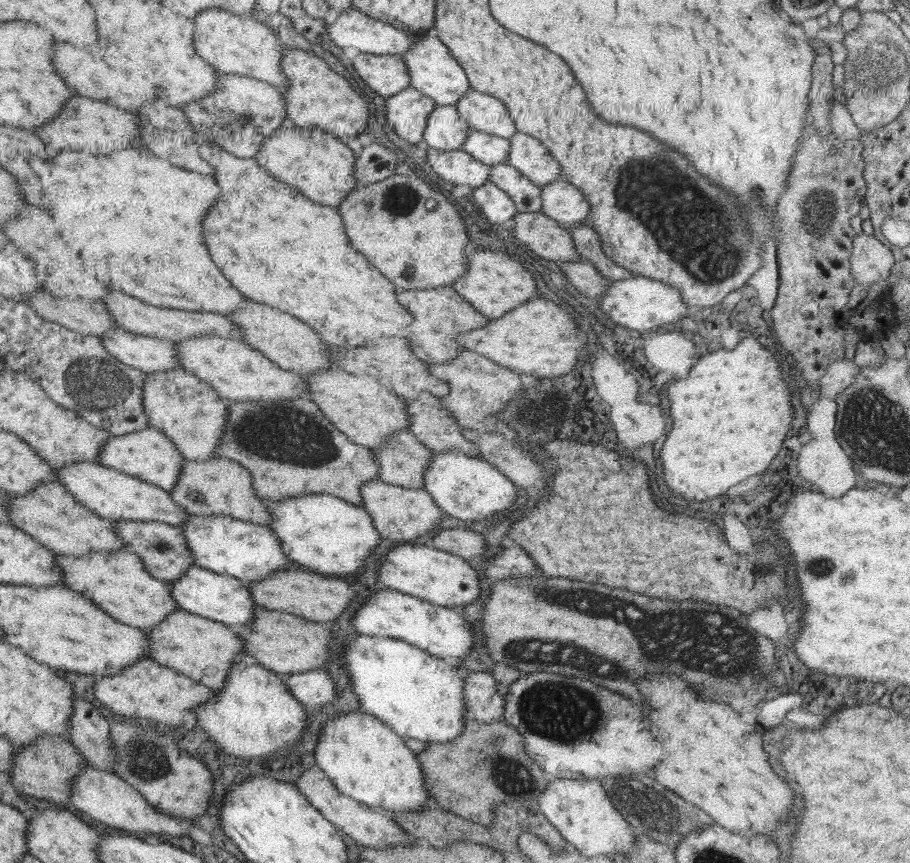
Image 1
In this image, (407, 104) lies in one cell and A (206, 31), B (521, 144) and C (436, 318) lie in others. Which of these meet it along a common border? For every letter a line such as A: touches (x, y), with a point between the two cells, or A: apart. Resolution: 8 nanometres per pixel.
A: apart
B: apart
C: apart

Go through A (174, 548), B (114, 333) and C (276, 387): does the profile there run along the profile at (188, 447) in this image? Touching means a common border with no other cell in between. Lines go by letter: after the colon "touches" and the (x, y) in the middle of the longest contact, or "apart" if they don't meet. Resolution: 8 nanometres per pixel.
A: apart
B: touches (162, 369)
C: touches (205, 382)

